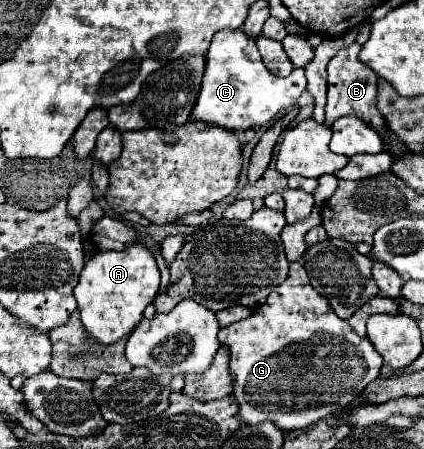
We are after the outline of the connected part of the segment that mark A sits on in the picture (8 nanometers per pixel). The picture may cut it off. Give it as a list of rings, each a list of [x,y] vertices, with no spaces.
[[[135,242],[125,250],[97,252],[83,268],[75,286],[75,300],[85,330],[103,346],[129,334],[143,318],[143,310],[155,300],[159,290],[159,268],[149,248]]]

